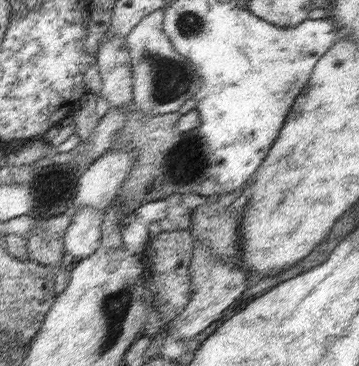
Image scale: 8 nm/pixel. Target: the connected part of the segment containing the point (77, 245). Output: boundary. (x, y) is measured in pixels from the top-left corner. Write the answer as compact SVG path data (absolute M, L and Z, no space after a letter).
M93 207L77 209L76 214L72 216L71 224L67 227L62 237L65 253L69 253L73 259L78 260L90 257L101 245L101 223L103 222L104 214L104 209L102 211Z

